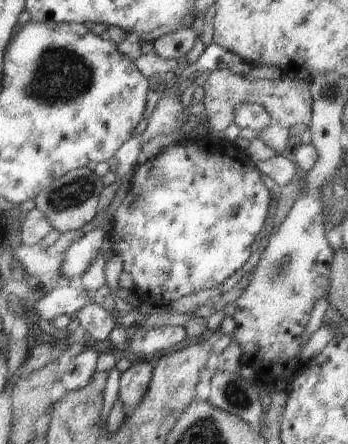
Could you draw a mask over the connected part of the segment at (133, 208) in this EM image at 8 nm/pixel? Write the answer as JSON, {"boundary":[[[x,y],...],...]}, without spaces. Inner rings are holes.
{"boundary":[[[209,134],[199,135],[194,139],[187,140],[187,142],[177,142],[175,140],[174,143],[161,151],[153,159],[137,166],[134,183],[130,185],[130,192],[127,194],[122,208],[116,212],[116,226],[111,225],[110,232],[114,232],[116,254],[123,258],[124,269],[134,278],[135,293],[144,306],[150,308],[170,307],[171,304],[185,301],[187,296],[194,293],[219,288],[224,280],[230,278],[248,262],[252,255],[250,246],[254,244],[256,236],[260,234],[264,224],[268,221],[268,207],[272,200],[261,175],[256,164],[234,143],[226,139],[212,139]]]}

